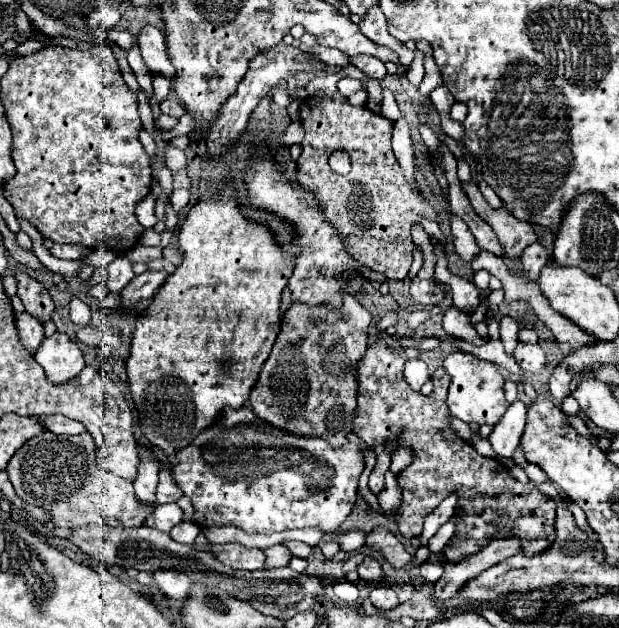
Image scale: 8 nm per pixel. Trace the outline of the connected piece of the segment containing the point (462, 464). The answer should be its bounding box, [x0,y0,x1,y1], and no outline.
[353,342,557,564]

